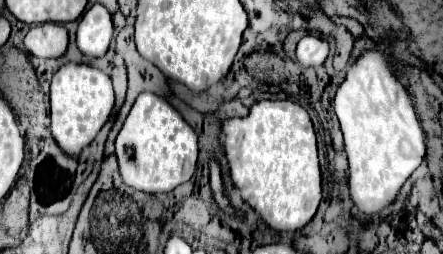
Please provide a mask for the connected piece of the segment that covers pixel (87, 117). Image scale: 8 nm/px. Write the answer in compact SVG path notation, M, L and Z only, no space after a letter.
M66 63L54 73L50 83L50 121L52 121L50 129L58 147L66 155L74 157L94 141L98 131L106 125L112 107L114 107L112 81L100 69L94 69L90 65Z

